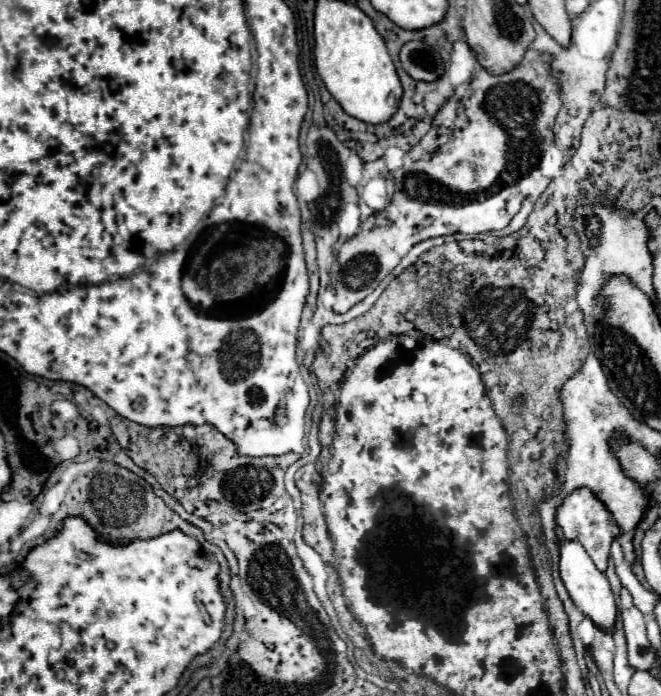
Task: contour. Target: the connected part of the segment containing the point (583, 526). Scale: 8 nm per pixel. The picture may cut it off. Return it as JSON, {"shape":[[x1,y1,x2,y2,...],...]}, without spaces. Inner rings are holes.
{"shape":[[575,488,565,496,561,506,557,508,557,526,561,528,563,536,569,540,579,540,595,566,605,570,609,558,609,546,617,538,617,526,611,522,611,514,607,512,605,504,589,490,589,488]]}

